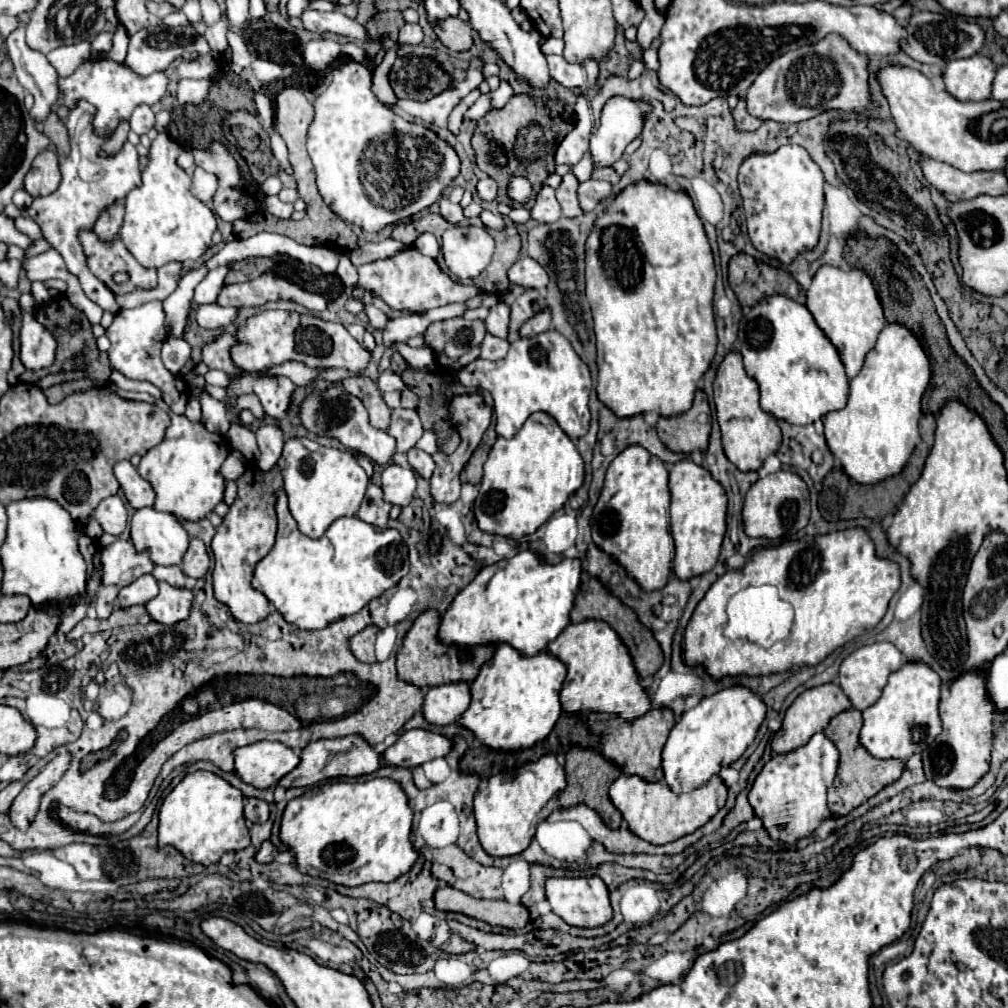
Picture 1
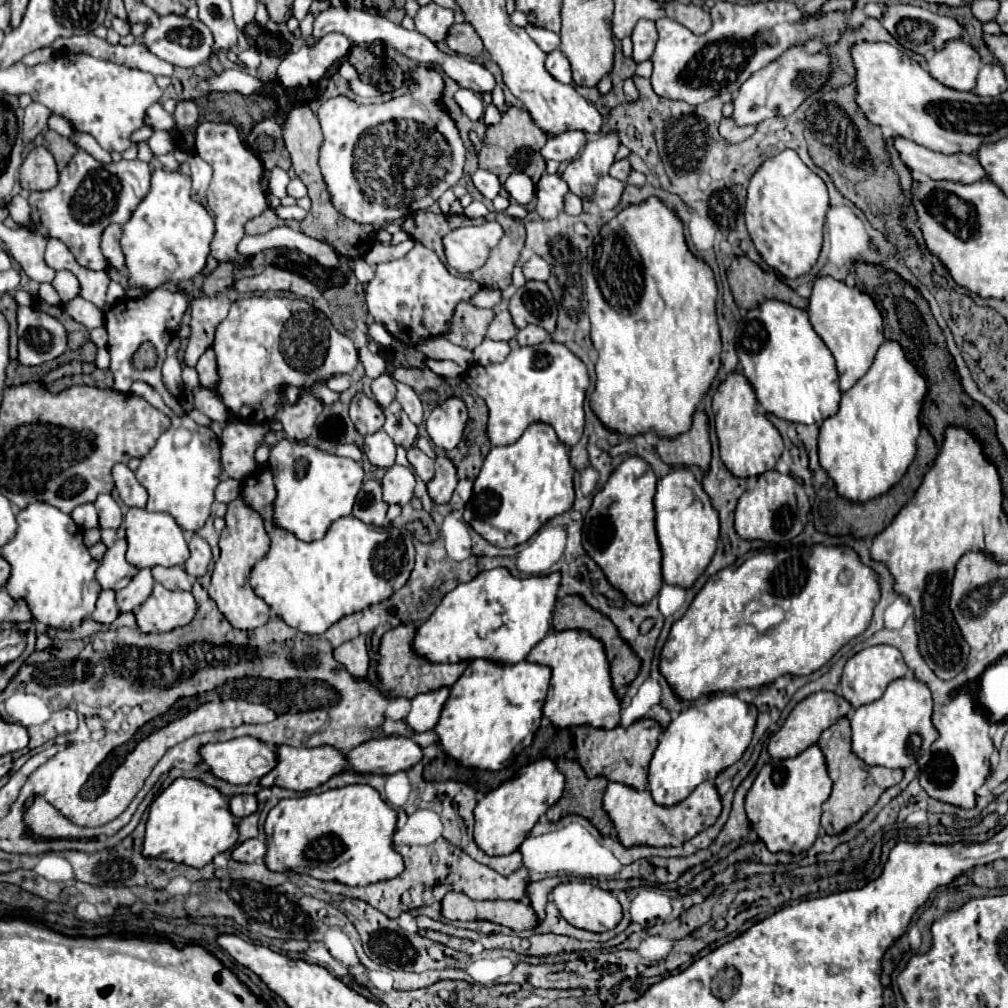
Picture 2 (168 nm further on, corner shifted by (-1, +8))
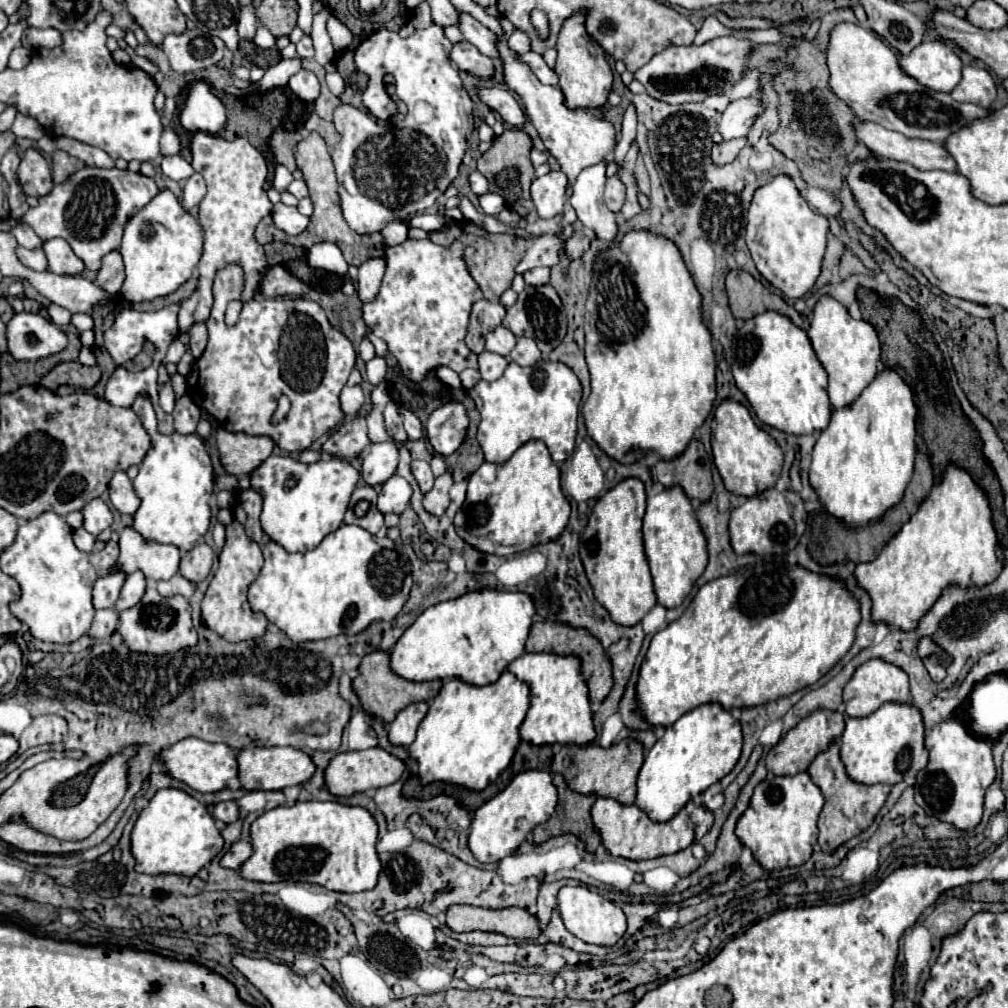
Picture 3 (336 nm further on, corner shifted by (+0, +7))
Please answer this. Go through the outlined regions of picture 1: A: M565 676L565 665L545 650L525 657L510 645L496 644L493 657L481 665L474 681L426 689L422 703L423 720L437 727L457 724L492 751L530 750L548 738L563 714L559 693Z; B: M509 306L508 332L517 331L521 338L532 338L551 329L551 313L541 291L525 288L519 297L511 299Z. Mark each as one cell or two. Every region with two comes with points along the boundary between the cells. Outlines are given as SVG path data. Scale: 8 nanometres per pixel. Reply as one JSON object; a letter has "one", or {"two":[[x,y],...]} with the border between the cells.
{"A":{"two":[[470,683],[468,707],[458,717],[455,721],[456,723]]},"B":{"two":[[547,310],[543,309],[536,313],[517,331]]}}

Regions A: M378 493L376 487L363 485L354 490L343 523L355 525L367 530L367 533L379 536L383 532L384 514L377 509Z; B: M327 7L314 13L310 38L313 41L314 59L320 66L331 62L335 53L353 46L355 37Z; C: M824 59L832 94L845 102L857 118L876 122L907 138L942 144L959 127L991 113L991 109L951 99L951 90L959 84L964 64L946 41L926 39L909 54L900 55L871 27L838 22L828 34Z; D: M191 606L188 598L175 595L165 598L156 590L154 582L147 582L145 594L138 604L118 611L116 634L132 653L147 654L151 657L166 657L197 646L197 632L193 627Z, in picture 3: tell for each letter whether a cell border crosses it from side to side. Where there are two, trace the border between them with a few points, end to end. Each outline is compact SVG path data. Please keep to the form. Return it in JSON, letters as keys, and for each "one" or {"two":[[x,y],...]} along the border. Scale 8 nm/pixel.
{"A":"one","B":{"two":[[332,13],[326,20],[325,27],[335,52]]},"C":{"two":[[899,54],[897,56],[898,65],[908,76],[930,89],[949,93]]},"D":"one"}

